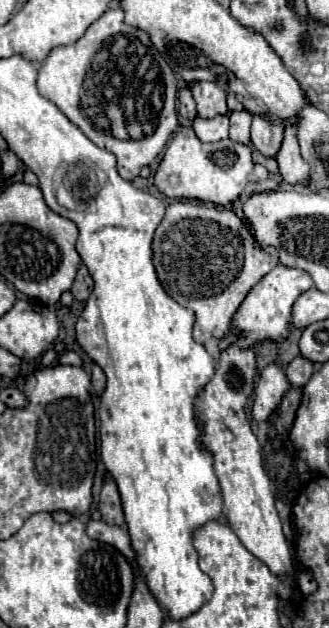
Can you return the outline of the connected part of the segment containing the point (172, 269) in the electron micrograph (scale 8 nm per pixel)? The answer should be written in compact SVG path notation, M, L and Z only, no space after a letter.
M179 200L167 206L165 218L155 230L153 236L153 266L163 290L181 306L195 312L193 338L199 344L205 344L209 338L223 338L231 330L233 316L241 306L249 290L279 264L279 254L273 246L259 246L253 228L247 226L233 210L225 208L207 208L203 202Z

